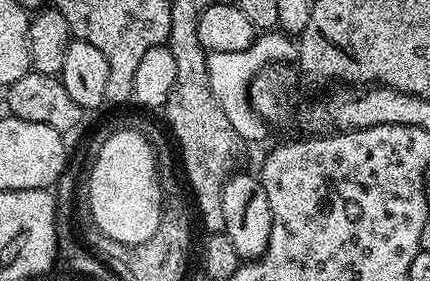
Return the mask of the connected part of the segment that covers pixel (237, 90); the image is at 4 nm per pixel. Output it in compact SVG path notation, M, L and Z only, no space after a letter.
M258 38L254 44L247 46L247 50L238 52L209 52L206 58L207 77L210 79L211 90L223 108L227 119L234 127L235 134L246 145L257 144L271 131L270 125L262 120L261 115L253 108L249 100L249 83L263 69L270 66L285 66L296 61L299 44L296 39L282 38L283 40L265 40Z

